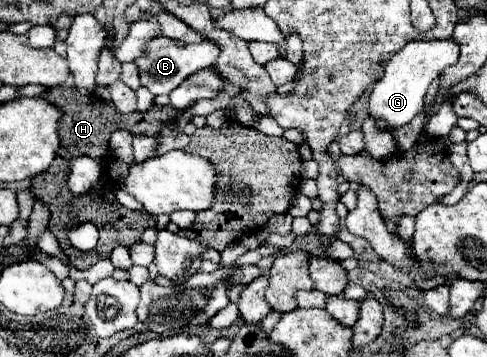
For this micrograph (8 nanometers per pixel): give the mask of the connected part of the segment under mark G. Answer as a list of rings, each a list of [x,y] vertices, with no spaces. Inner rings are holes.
[[[451,39],[447,41],[409,41],[385,67],[385,75],[377,81],[369,95],[369,117],[375,121],[387,123],[389,131],[395,131],[417,117],[425,107],[425,95],[429,85],[441,75],[441,71],[457,63],[459,47]]]

